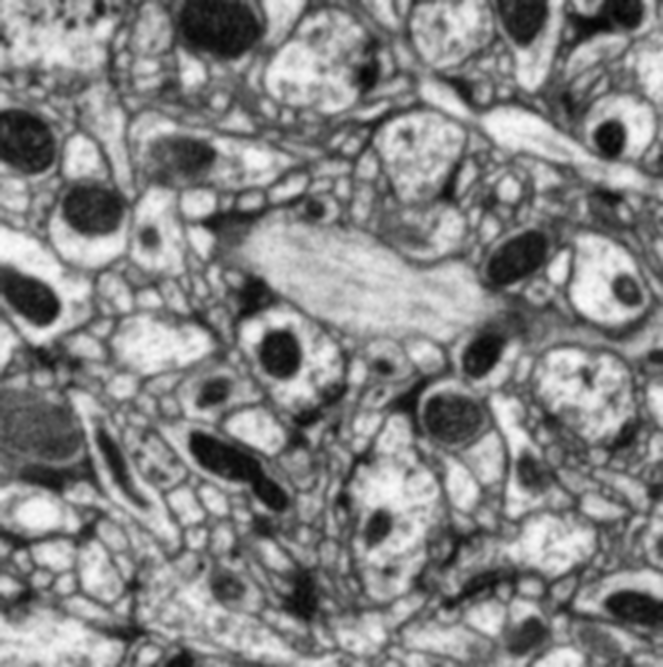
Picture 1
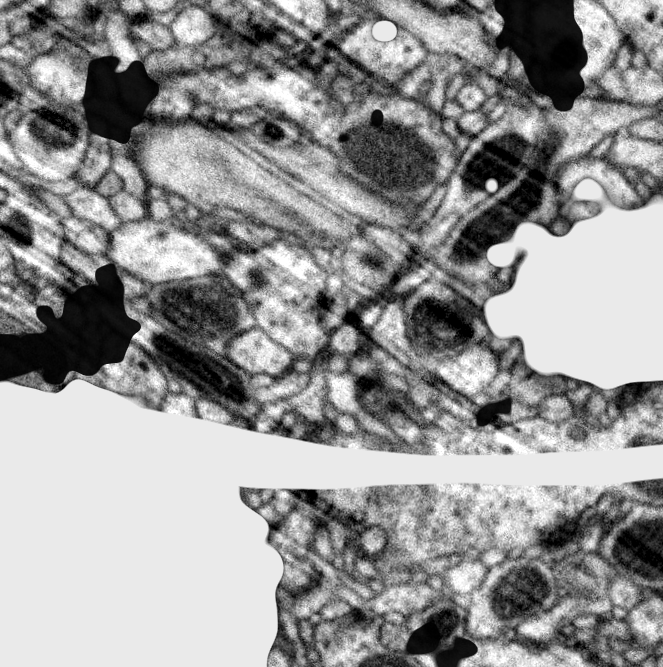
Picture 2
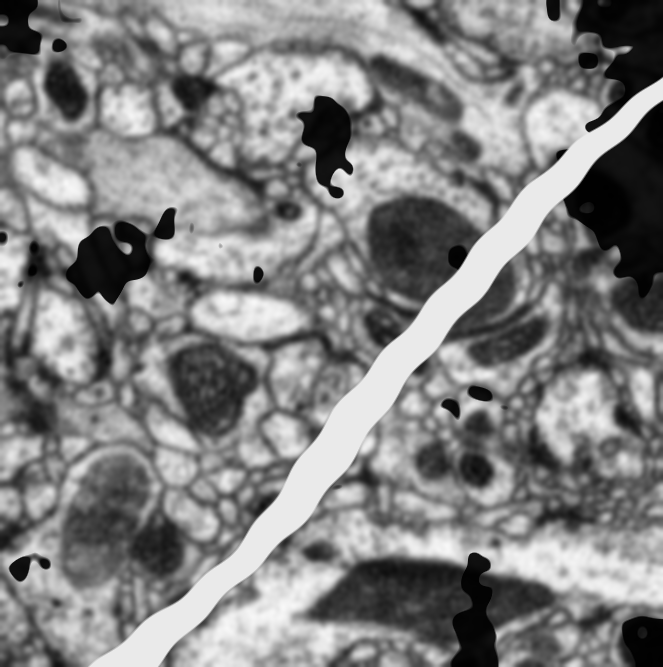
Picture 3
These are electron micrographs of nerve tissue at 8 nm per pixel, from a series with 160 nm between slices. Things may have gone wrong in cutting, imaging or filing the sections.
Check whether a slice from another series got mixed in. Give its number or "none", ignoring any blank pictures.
none

